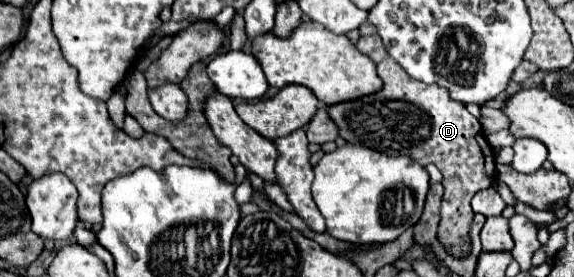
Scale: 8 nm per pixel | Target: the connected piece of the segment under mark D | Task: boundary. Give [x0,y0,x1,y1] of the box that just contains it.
[327,35,495,257]

